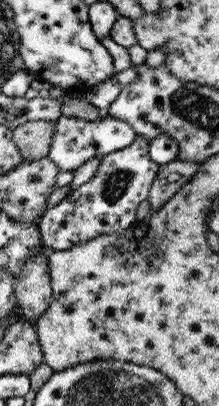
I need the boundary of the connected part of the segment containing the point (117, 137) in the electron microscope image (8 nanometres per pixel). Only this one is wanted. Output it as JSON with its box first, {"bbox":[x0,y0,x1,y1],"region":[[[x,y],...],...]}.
{"bbox":[47,115,135,173],"region":[[[61,115],[55,121],[55,131],[51,137],[47,158],[51,159],[55,166],[58,166],[59,173],[74,171],[89,158],[102,157],[110,152],[125,148],[131,145],[133,140],[135,140],[134,131],[124,121],[116,120],[110,116],[91,122]]]}

